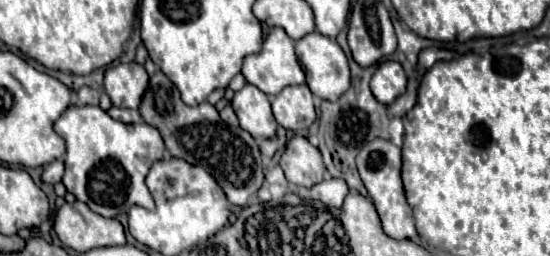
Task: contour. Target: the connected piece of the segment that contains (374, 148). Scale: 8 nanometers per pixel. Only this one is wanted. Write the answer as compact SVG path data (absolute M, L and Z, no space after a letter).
M374 139L360 149L356 163L358 163L360 177L368 189L368 195L382 221L384 233L394 239L416 239L418 235L414 229L412 207L406 203L404 187L402 187L402 179L400 179L400 167L402 167L400 147L396 147L392 141L386 141L386 139Z

